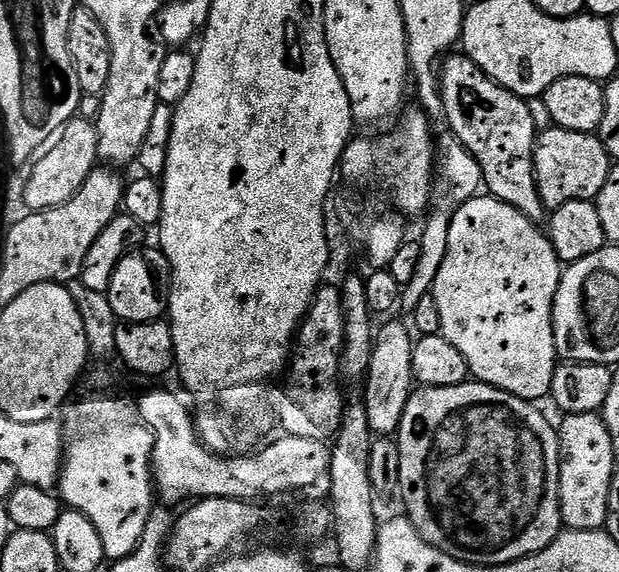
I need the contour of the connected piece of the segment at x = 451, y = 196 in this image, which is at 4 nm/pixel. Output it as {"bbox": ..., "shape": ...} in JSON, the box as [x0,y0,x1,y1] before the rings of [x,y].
{"bbox":[399,129,482,313],"shape":[[[447,129],[441,131],[441,135],[439,132],[435,136],[436,165],[434,168],[434,182],[432,184],[432,202],[430,210],[423,220],[423,222],[425,221],[424,232],[418,236],[421,248],[426,249],[426,271],[428,267],[428,275],[421,274],[419,278],[411,279],[403,288],[399,306],[401,308],[405,307],[405,312],[408,313],[413,311],[423,295],[429,294],[433,277],[438,273],[438,269],[446,255],[446,245],[450,235],[450,221],[454,217],[454,213],[463,203],[476,198],[482,187],[480,166],[474,161],[472,154],[461,145],[458,137],[454,137],[452,131]]]}

